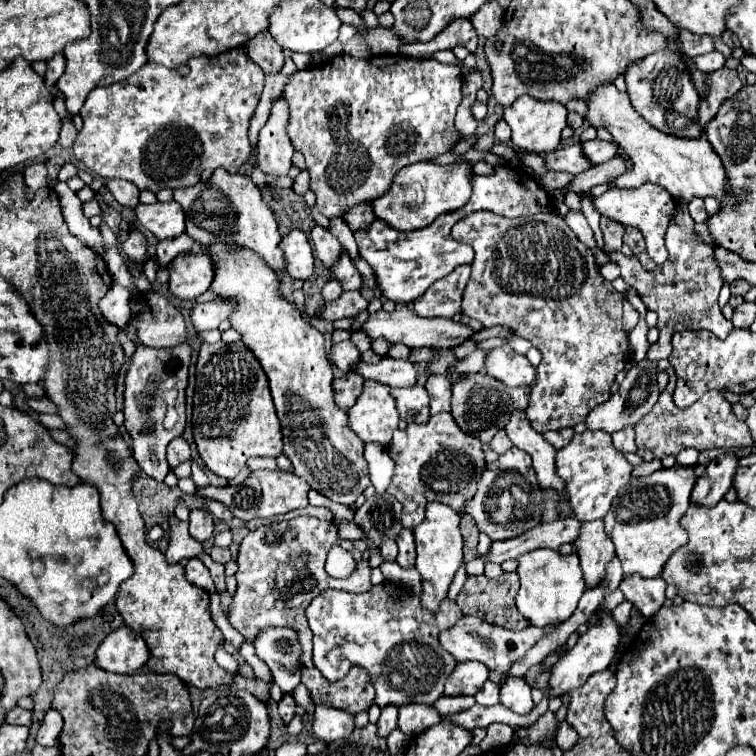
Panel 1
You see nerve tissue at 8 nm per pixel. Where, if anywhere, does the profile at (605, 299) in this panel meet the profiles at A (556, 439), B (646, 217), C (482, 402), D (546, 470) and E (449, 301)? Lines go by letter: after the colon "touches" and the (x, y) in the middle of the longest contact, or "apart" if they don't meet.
A: touches (557, 429)
B: apart
C: touches (528, 399)
D: touches (530, 424)
E: touches (465, 287)

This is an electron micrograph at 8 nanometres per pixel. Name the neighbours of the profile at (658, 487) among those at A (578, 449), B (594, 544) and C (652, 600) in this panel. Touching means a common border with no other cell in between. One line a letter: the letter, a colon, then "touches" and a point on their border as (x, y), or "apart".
A: touches (616, 496)
B: touches (609, 537)
C: touches (642, 577)

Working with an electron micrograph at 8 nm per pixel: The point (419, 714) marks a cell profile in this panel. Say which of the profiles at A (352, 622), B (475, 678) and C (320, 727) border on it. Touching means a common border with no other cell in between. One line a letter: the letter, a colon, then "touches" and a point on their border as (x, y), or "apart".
A: touches (416, 702)
B: apart
C: apart

